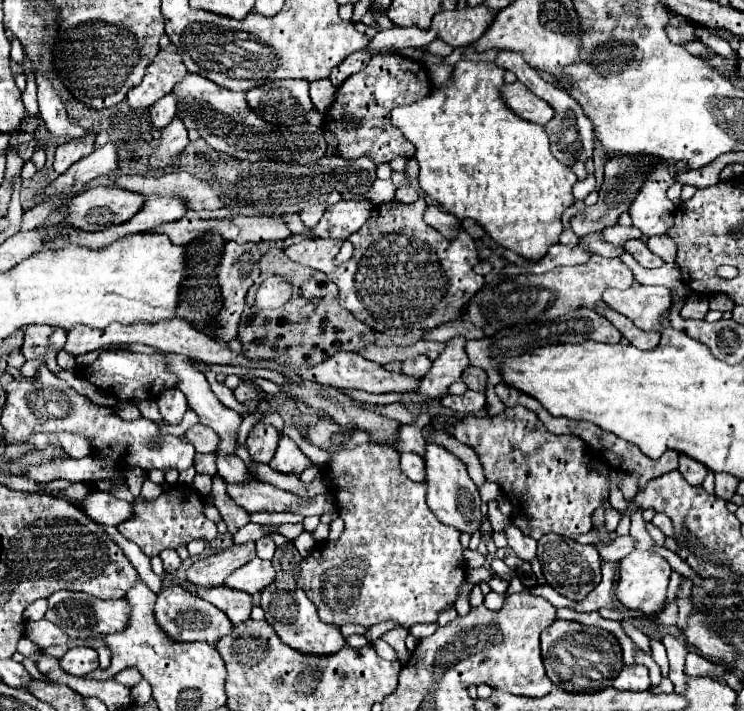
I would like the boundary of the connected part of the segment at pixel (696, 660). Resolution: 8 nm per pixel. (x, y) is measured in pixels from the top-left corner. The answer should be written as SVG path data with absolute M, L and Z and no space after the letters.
M690 651L690 653L686 655L684 673L690 675L690 677L706 677L706 675L708 675L708 677L716 679L716 677L724 675L726 669L724 669L722 665L718 665L718 663L712 663L712 661L704 659L700 653L692 653L692 651Z

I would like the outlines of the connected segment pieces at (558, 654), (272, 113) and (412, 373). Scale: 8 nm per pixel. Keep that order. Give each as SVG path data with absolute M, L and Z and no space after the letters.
M558 619L542 633L540 641L546 675L558 689L566 689L570 693L594 693L598 689L608 689L624 667L622 649L616 637L600 627L586 627Z
M304 79L272 81L250 89L246 91L246 103L264 121L274 125L304 125L304 113L314 109Z
M418 355L418 357L414 357L414 359L402 361L402 373L406 373L408 377L418 377L418 379L422 379L422 377L430 371L430 365L432 365L432 361L430 361L428 357Z

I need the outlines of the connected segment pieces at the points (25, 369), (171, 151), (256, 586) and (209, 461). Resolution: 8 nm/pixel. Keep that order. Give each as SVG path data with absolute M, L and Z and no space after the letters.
M36 357L36 359L32 359L32 361L26 361L26 363L22 365L22 369L20 369L20 375L22 375L22 377L34 377L34 375L38 373L40 365L44 365L44 363L46 363L44 357Z
M174 117L172 123L166 129L162 129L160 143L154 149L154 155L150 157L150 167L158 171L172 165L174 157L178 157L186 145L188 145L188 131L182 125L180 117Z
M252 559L244 567L236 569L226 579L224 585L232 587L232 589L242 589L242 591L254 595L254 593L260 593L260 589L266 589L266 585L270 585L270 581L274 581L274 577L276 577L276 571L270 561Z
M198 453L194 459L194 467L198 473L206 473L213 477L217 474L216 456L213 453Z

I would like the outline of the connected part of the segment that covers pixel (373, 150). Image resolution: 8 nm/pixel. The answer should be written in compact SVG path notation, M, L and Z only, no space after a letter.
M396 53L374 55L372 61L358 73L350 75L342 87L334 105L326 111L326 129L338 139L338 155L344 159L370 157L376 165L388 163L394 157L414 157L414 145L402 135L398 127L390 123L390 113L394 107L410 105L432 93L432 83L428 81L426 67L408 57Z

